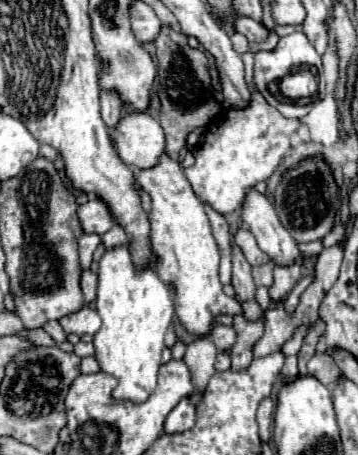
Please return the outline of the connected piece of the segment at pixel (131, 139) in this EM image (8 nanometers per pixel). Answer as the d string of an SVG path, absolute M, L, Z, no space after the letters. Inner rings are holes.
M141 111L119 119L113 127L111 141L119 159L135 169L157 165L161 153L165 153L165 137L159 121Z

